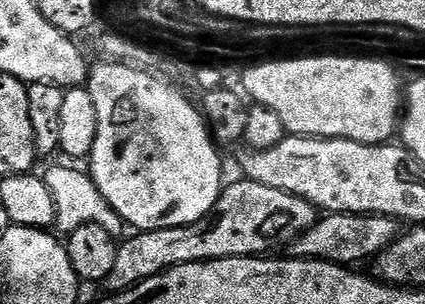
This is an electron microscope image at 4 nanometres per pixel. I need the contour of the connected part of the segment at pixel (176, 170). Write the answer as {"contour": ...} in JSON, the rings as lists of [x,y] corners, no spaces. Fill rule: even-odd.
{"contour":[[[97,61],[97,64],[94,62],[90,66],[87,89],[91,93],[91,101],[95,101],[95,117],[99,117],[99,129],[95,137],[93,151],[87,160],[87,170],[93,176],[99,193],[103,193],[107,205],[111,205],[111,209],[115,209],[115,213],[119,213],[119,217],[124,219],[130,228],[137,231],[154,231],[155,229],[182,227],[199,221],[213,210],[213,206],[217,204],[217,199],[223,190],[223,182],[221,183],[221,155],[217,152],[219,150],[218,144],[207,126],[204,114],[194,104],[194,108],[189,104],[187,96],[180,95],[169,84],[169,81],[158,77],[156,74],[140,71],[137,67],[128,67],[125,63],[110,63],[108,61]]]}

